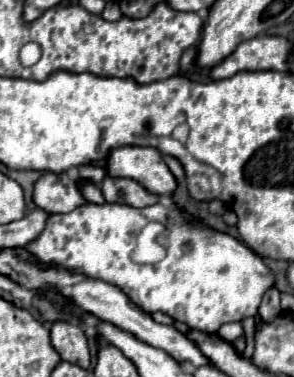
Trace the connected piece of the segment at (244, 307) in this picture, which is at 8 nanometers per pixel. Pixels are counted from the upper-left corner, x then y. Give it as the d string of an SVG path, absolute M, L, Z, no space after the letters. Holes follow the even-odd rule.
M85 204L69 214L51 214L43 234L25 248L31 250L31 254L35 254L43 264L61 264L91 278L101 278L105 282L117 284L145 312L165 312L173 320L185 322L189 328L197 328L203 332L217 332L221 324L257 316L263 294L275 286L273 270L269 270L261 256L255 254L249 246L229 234L207 230L203 226L191 226L191 222L183 218L183 214L175 214L175 210L165 204L153 204L147 208L119 204ZM149 222L159 222L169 228L169 232L161 234L157 240L165 248L165 258L155 264L137 264L133 262L131 254L137 244L137 234Z

